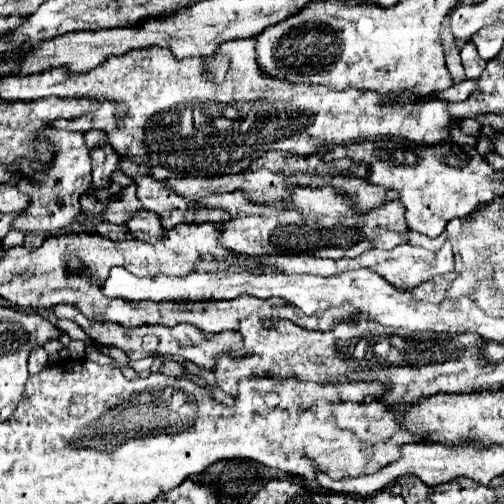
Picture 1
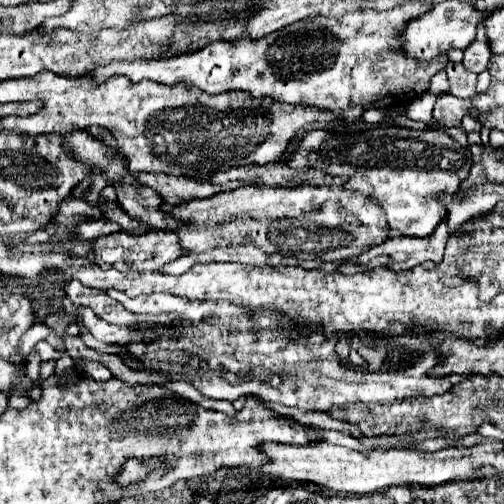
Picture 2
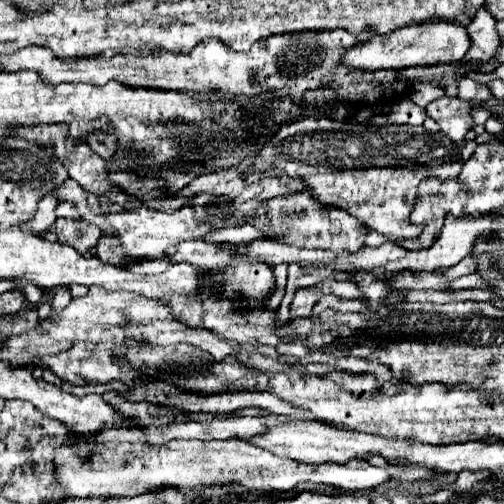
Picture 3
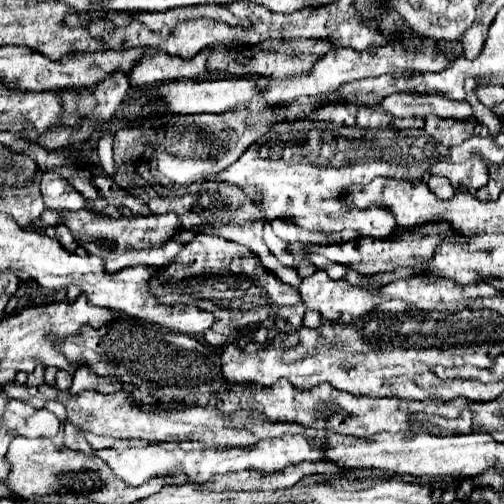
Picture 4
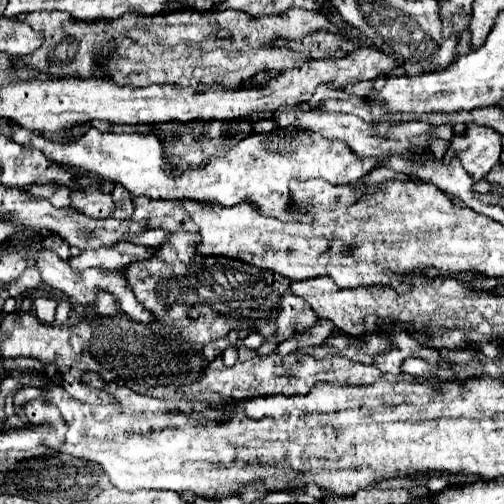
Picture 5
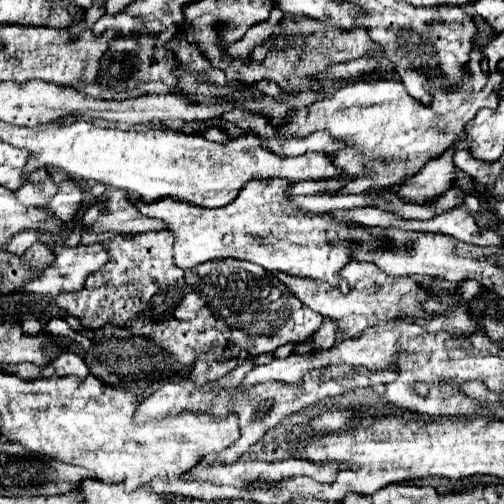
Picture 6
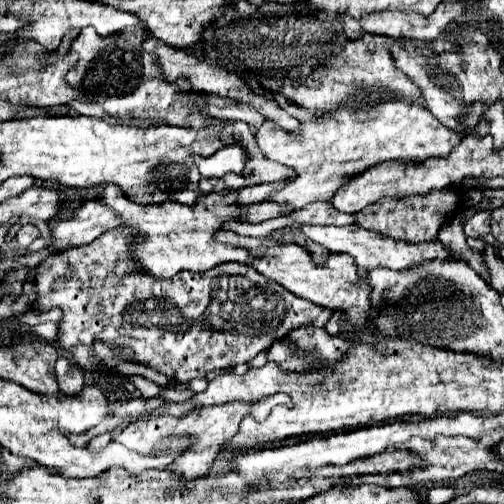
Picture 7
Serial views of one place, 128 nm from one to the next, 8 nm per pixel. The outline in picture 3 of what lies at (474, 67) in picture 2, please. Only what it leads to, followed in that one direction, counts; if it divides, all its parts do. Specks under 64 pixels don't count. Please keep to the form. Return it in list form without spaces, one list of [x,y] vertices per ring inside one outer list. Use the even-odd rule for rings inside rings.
[[[480,8],[472,24],[466,30],[472,40],[472,46],[466,52],[464,60],[466,62],[488,62],[500,46],[500,36],[496,32],[496,18],[486,8]]]

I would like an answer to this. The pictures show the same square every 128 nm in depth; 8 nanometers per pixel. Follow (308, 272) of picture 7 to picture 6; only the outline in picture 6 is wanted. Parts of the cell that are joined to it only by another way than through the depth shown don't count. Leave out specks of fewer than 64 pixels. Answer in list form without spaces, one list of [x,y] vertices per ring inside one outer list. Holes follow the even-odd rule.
[[[348,262],[342,270],[340,270],[340,278],[350,282],[350,292],[342,294],[338,286],[330,286],[326,282],[318,282],[312,278],[300,278],[300,276],[290,276],[286,272],[274,270],[272,272],[278,280],[282,280],[288,290],[302,300],[306,306],[310,306],[312,310],[316,310],[318,314],[336,320],[338,328],[350,336],[350,338],[358,338],[366,328],[376,326],[378,322],[390,322],[396,318],[406,318],[406,316],[418,316],[420,314],[420,304],[430,296],[426,290],[418,288],[412,280],[408,278],[392,278],[392,276],[382,276],[380,282],[380,296],[376,296],[374,286],[376,286],[376,266],[372,262]]]

